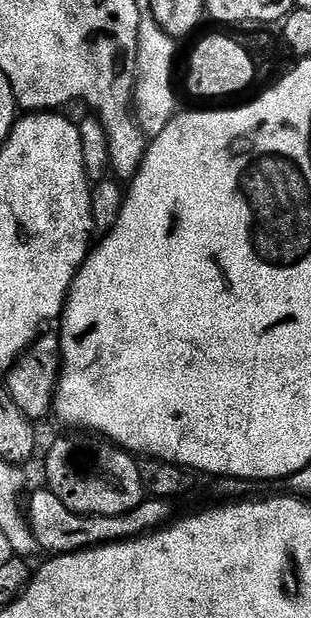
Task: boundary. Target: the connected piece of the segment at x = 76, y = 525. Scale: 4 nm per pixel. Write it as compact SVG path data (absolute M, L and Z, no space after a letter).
M50 488L42 489L33 491L31 499L29 499L29 494L25 502L25 513L27 523L37 540L40 551L47 556L72 554L74 550L88 550L94 546L126 542L128 538L137 538L152 533L172 517L172 515L170 516L172 503L153 497L148 497L141 504L137 504L137 508L133 508L133 512L121 512L121 516L78 514L65 508L65 504L61 504L61 500L57 500L57 496Z

